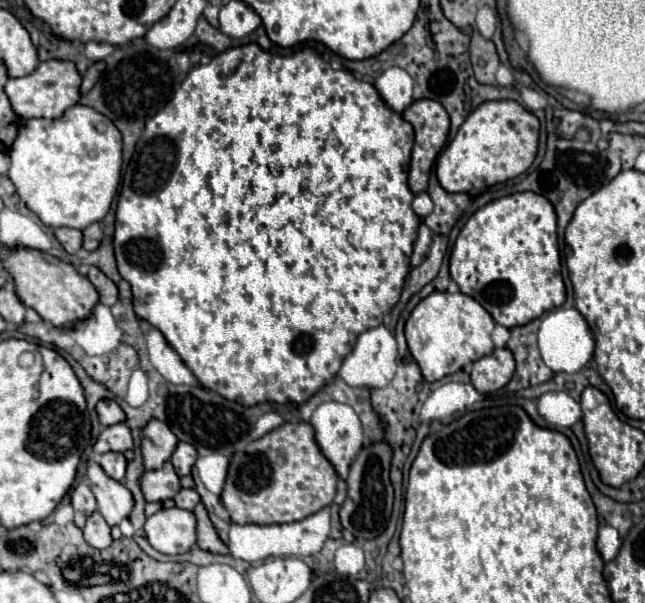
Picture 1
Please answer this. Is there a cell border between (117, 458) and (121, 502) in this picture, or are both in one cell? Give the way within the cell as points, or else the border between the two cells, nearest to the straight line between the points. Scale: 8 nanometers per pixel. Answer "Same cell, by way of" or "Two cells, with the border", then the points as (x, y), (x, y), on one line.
Two cells, with the border (96, 459), (99, 462), (99, 465), (101, 465), (101, 467), (103, 468), (103, 471), (111, 479), (115, 479), (115, 481), (122, 482)

